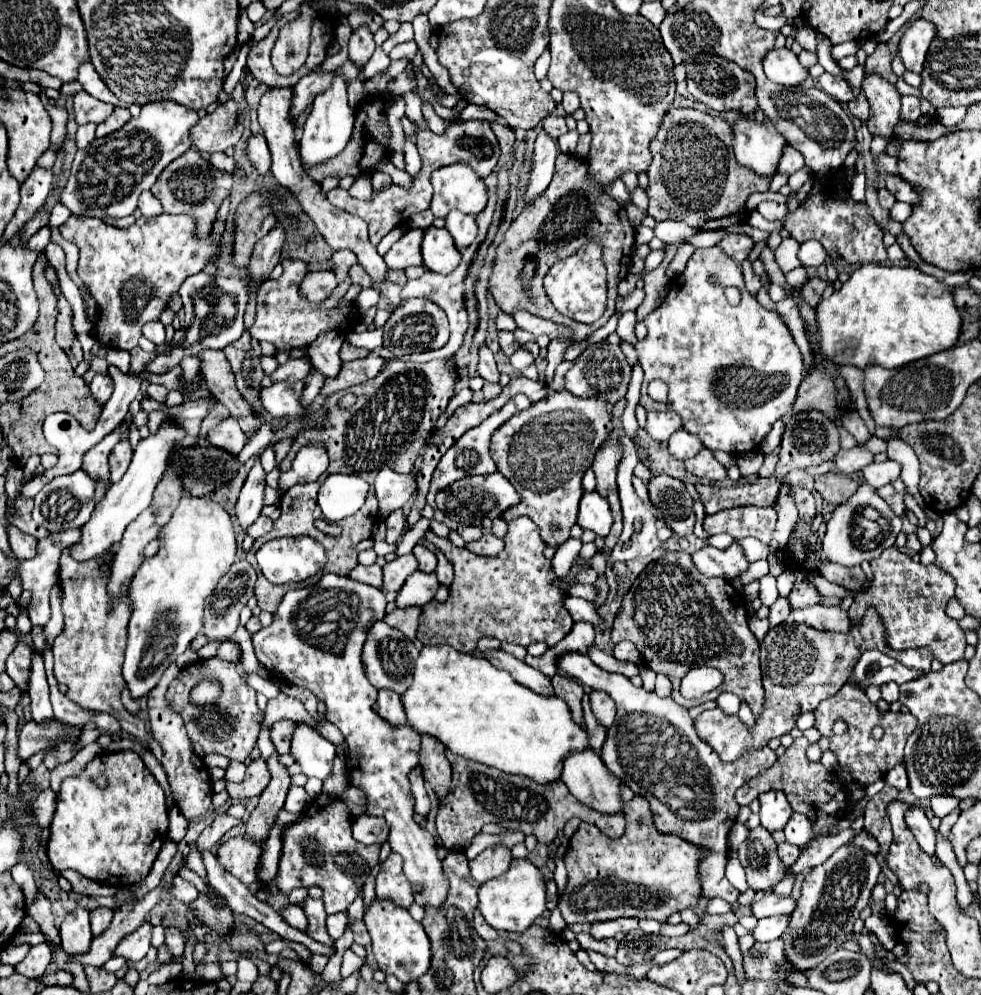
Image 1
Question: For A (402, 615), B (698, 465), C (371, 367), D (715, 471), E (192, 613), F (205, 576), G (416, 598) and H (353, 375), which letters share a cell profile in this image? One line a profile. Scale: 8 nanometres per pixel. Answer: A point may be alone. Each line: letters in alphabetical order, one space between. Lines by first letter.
A
B D
C H
E F
G

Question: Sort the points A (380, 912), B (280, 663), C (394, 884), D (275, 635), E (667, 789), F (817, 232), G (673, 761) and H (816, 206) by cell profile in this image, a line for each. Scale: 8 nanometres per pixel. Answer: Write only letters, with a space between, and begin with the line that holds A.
A
B D
C
E G
F H

